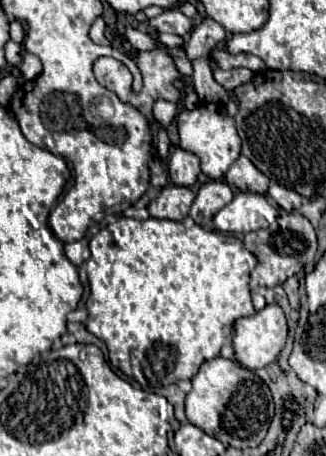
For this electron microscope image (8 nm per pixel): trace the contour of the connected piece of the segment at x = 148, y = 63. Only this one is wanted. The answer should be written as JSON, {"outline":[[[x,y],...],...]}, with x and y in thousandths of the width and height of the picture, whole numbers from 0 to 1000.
{"outline":[[[494,105],[463,114],[420,114],[402,123],[433,162],[439,162],[439,197],[426,206],[402,206],[396,228],[408,228],[451,259],[463,254],[463,232],[482,215],[506,215],[525,224],[549,219],[549,197],[531,189],[531,175],[549,171],[531,132],[494,114]]]}

